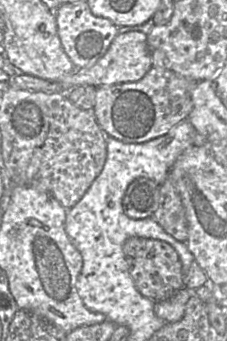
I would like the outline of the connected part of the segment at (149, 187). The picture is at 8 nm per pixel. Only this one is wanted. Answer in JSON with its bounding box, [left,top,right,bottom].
[123,177,160,219]

